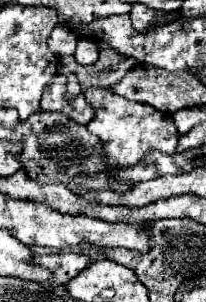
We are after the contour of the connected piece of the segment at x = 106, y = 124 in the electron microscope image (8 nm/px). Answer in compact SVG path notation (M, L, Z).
M90 87L82 95L94 109L94 117L86 125L86 129L98 135L102 145L102 157L108 167L134 167L154 149L169 155L176 153L180 135L171 115L160 113L158 109L144 103L122 99L120 95L102 87Z

